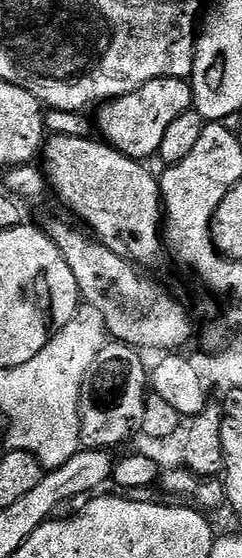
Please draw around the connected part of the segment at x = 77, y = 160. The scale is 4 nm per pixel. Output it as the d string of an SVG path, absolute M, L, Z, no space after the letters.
M48 135L41 149L43 175L47 177L50 191L59 195L60 202L76 216L76 221L84 220L79 222L90 229L95 239L101 241L109 250L113 250L113 254L121 254L140 266L147 266L150 260L157 259L165 252L165 236L161 231L165 213L160 181L156 173L154 176L146 168L146 163L121 154L102 139L94 139L90 140L87 136Z

